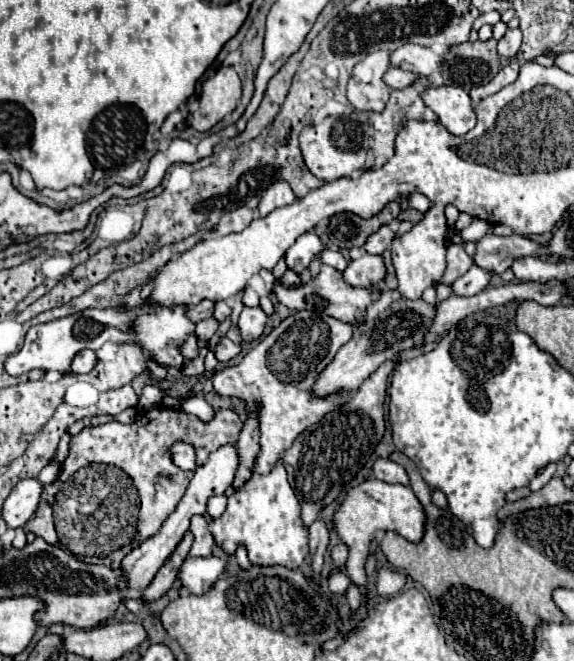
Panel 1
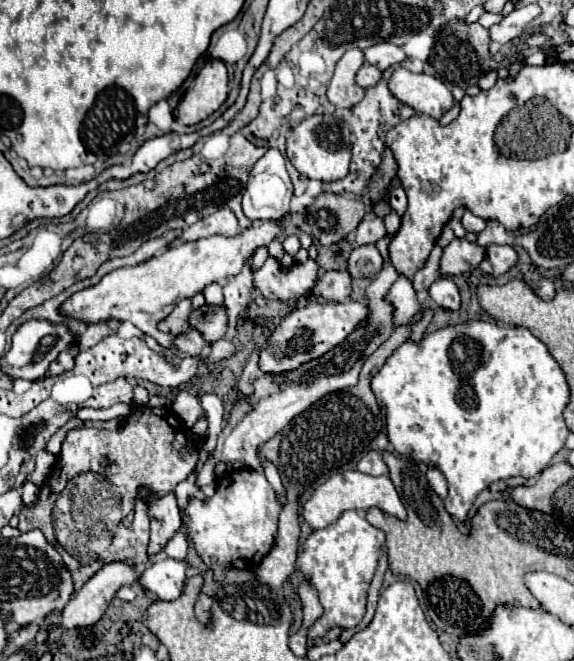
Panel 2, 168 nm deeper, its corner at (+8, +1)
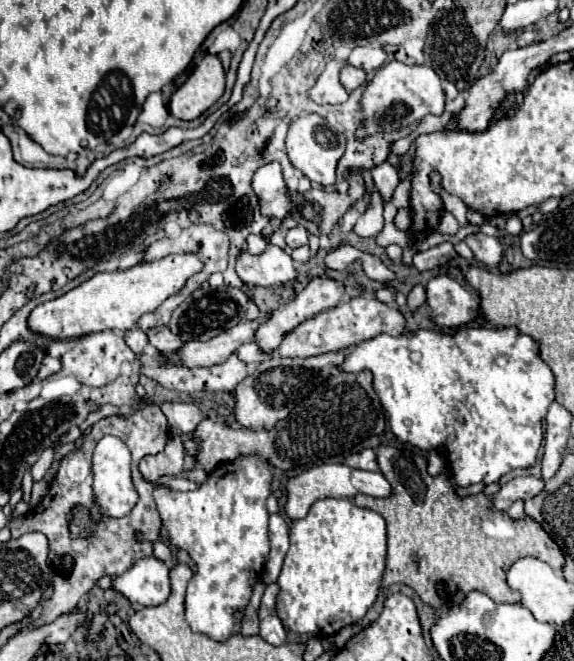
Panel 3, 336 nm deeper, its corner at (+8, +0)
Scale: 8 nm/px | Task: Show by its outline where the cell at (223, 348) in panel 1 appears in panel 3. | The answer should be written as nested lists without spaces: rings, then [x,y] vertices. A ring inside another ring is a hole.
[[[168,327],[148,331],[148,339],[150,339],[150,345],[156,347],[160,353],[172,353],[174,349],[182,349],[184,345],[184,341],[180,337],[174,337],[174,333],[170,333]]]

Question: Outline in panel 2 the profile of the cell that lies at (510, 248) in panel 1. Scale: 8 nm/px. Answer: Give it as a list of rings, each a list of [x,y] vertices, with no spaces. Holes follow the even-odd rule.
[[[454,238],[442,252],[440,272],[442,274],[464,274],[484,260],[484,248],[468,242],[466,238]]]

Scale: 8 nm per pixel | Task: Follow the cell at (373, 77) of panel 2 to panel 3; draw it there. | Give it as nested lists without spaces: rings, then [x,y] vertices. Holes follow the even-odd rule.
[[[346,65],[346,67],[340,71],[340,81],[342,81],[342,85],[344,85],[348,91],[354,91],[356,87],[360,87],[360,85],[366,83],[366,71],[364,71],[364,69],[354,69],[352,65]]]

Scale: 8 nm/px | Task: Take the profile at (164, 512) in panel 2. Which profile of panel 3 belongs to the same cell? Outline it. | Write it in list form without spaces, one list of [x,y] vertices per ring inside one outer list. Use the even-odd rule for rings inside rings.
[[[172,435],[162,453],[144,457],[140,461],[142,477],[148,483],[152,483],[154,487],[162,487],[160,477],[164,477],[164,475],[178,477],[178,475],[182,475],[182,471],[184,471],[184,447],[182,447],[180,435]]]

